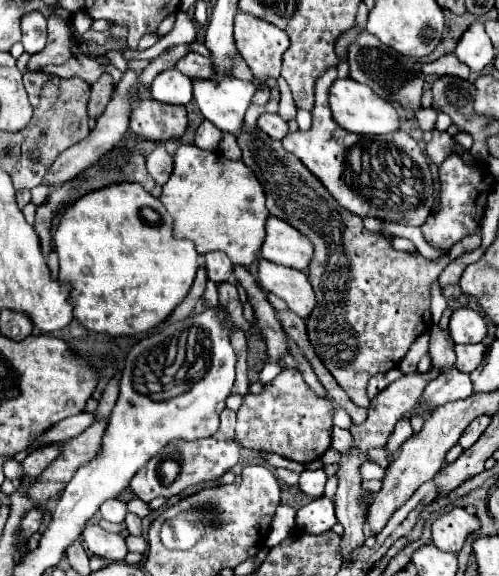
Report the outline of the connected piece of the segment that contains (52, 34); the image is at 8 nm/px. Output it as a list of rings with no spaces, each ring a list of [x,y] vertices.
[[[49,16],[47,20],[47,44],[41,52],[33,54],[27,72],[39,72],[43,66],[49,64],[65,64],[69,58],[73,58],[71,50],[71,30],[65,22],[61,22],[57,16]]]

